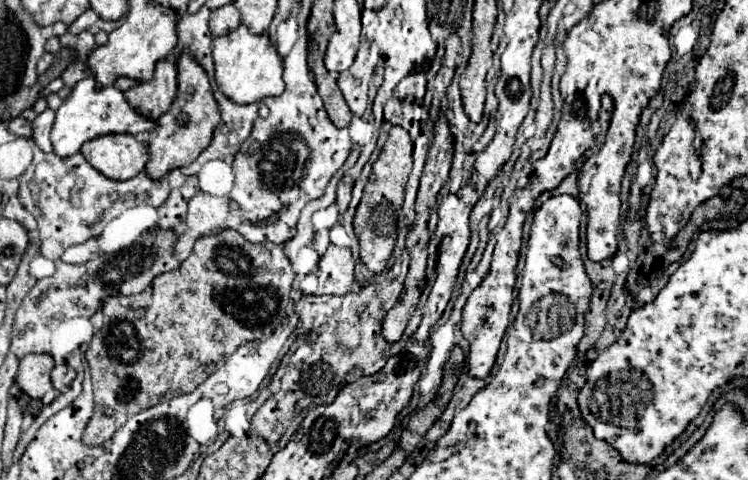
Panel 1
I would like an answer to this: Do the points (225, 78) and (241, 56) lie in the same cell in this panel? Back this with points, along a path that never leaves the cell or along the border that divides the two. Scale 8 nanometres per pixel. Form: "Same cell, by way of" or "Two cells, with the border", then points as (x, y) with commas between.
Same cell, by way of (242, 72)

